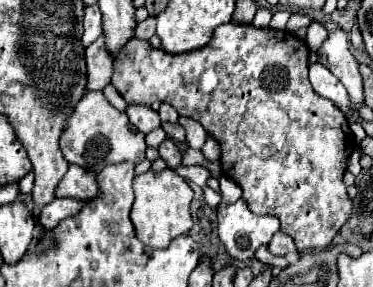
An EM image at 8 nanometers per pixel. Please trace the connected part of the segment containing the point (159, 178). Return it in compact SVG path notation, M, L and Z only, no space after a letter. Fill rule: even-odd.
M165 169L161 173L147 171L133 179L135 201L131 207L131 223L135 227L137 239L147 247L167 247L175 237L189 233L193 219L189 213L189 203L193 199L193 191L183 177L179 177L173 169Z

